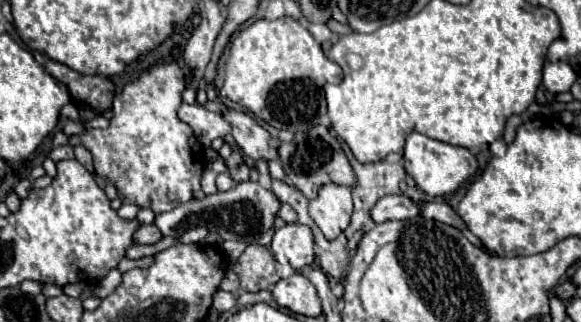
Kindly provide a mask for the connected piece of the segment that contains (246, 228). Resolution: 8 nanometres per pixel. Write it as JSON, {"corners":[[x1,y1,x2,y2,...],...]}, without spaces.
{"corners":[[238,182,234,188,226,192,206,194,202,200,192,198,180,206,176,206,170,212,156,216,156,226,162,230,164,236,176,236,180,238,186,230,204,226,208,232,216,232,222,236,222,240,240,240,246,244,258,244,262,234,272,230,274,220,278,218,280,200,270,188,262,188,258,182]]}

